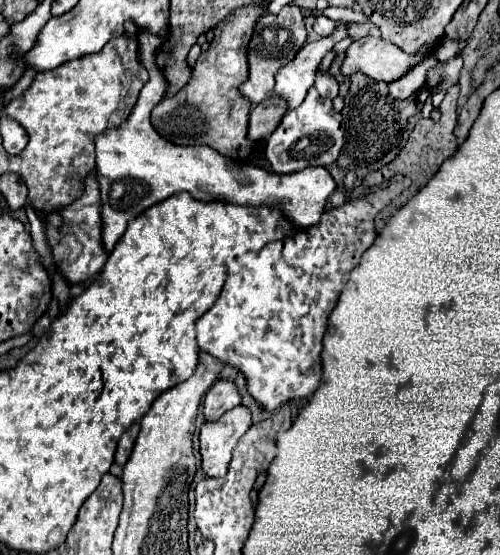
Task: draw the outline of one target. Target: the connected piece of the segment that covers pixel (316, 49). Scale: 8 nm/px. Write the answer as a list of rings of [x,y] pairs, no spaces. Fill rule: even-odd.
[[[337,26],[333,36],[319,38],[315,42],[305,44],[297,52],[297,56],[275,74],[275,88],[271,94],[283,98],[287,102],[289,110],[297,108],[303,102],[307,90],[315,82],[315,70],[317,70],[319,62],[345,36],[347,36],[345,26]]]

